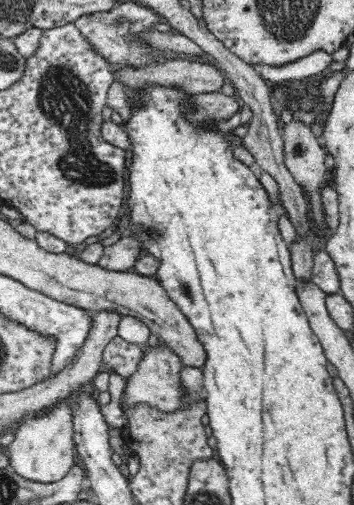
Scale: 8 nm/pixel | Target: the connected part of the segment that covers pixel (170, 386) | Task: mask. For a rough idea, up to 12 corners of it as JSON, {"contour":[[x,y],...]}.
{"contour":[[160,338],[125,378],[123,411],[171,413],[192,404],[182,359]]}

